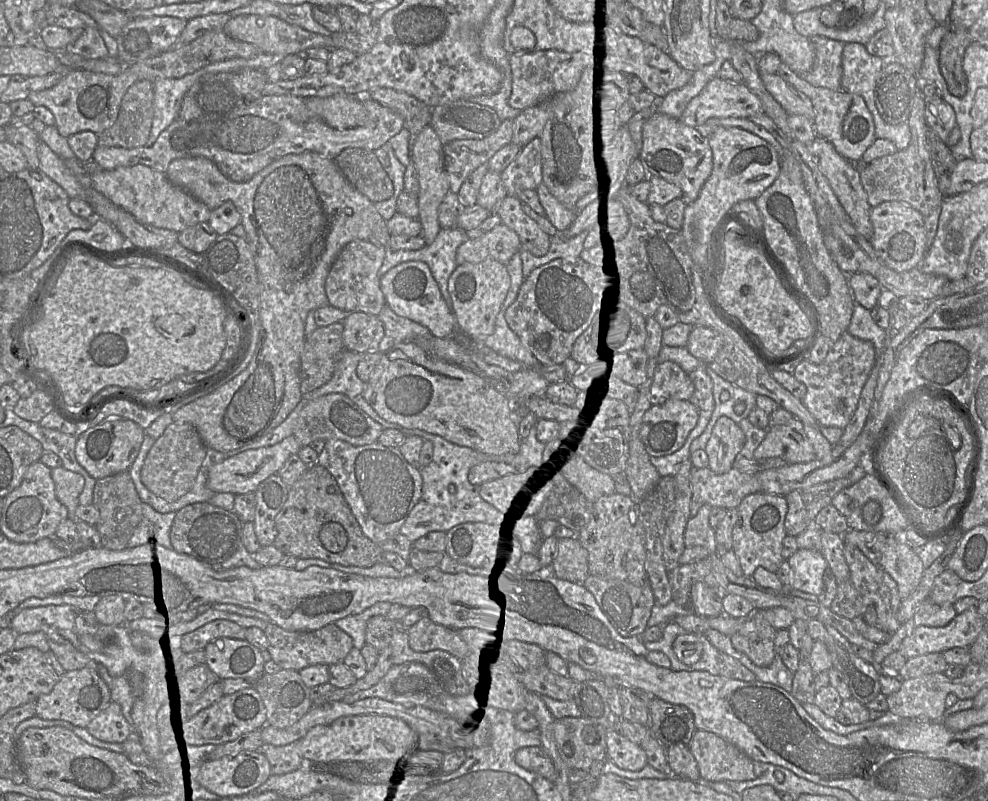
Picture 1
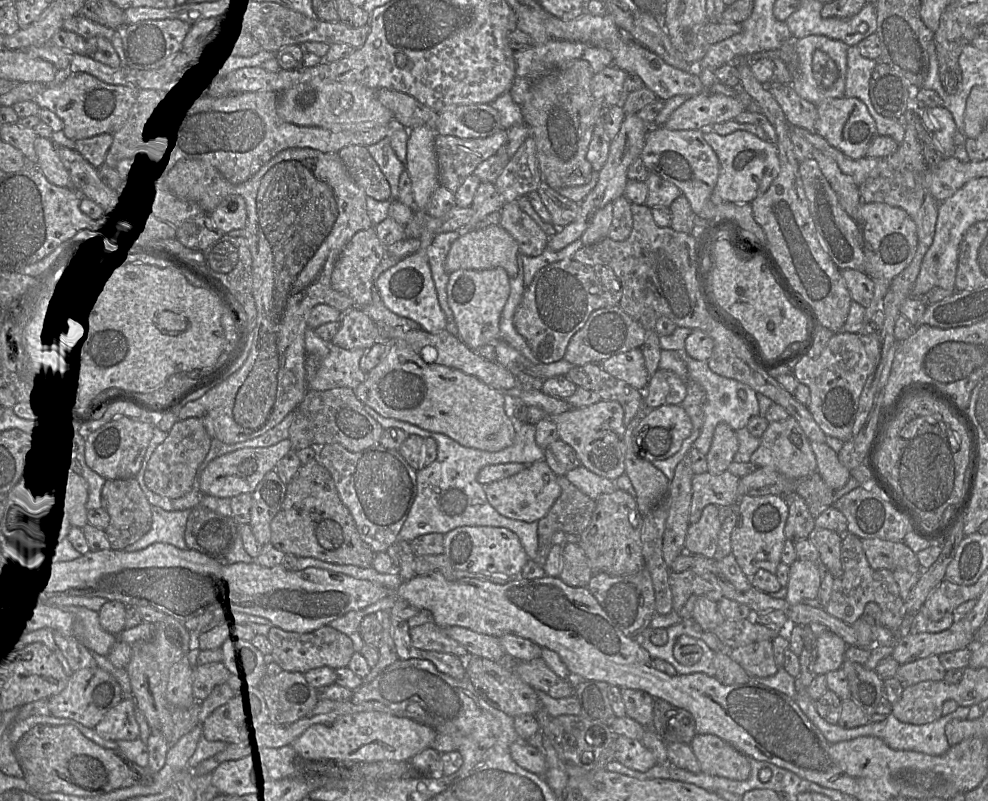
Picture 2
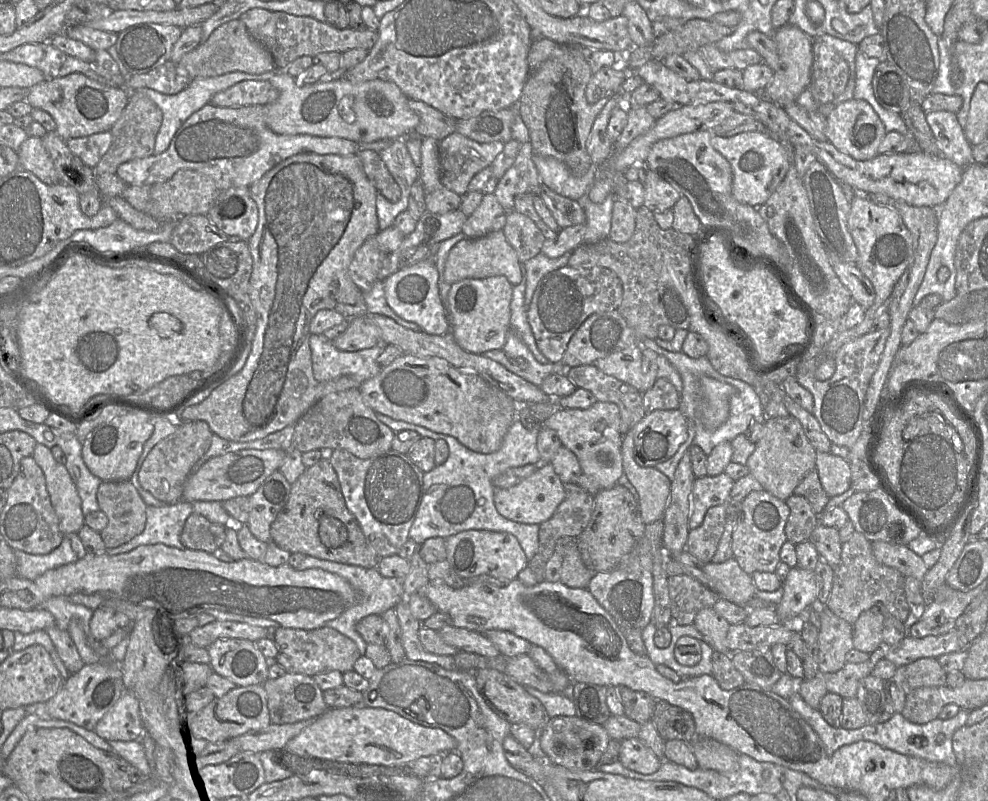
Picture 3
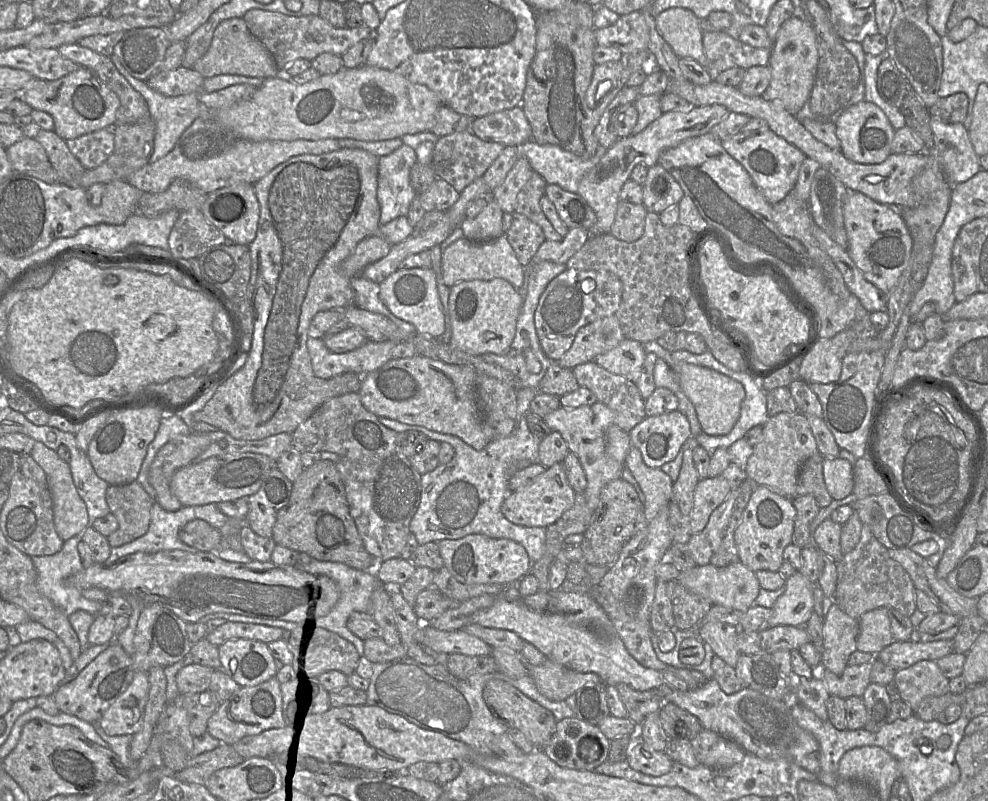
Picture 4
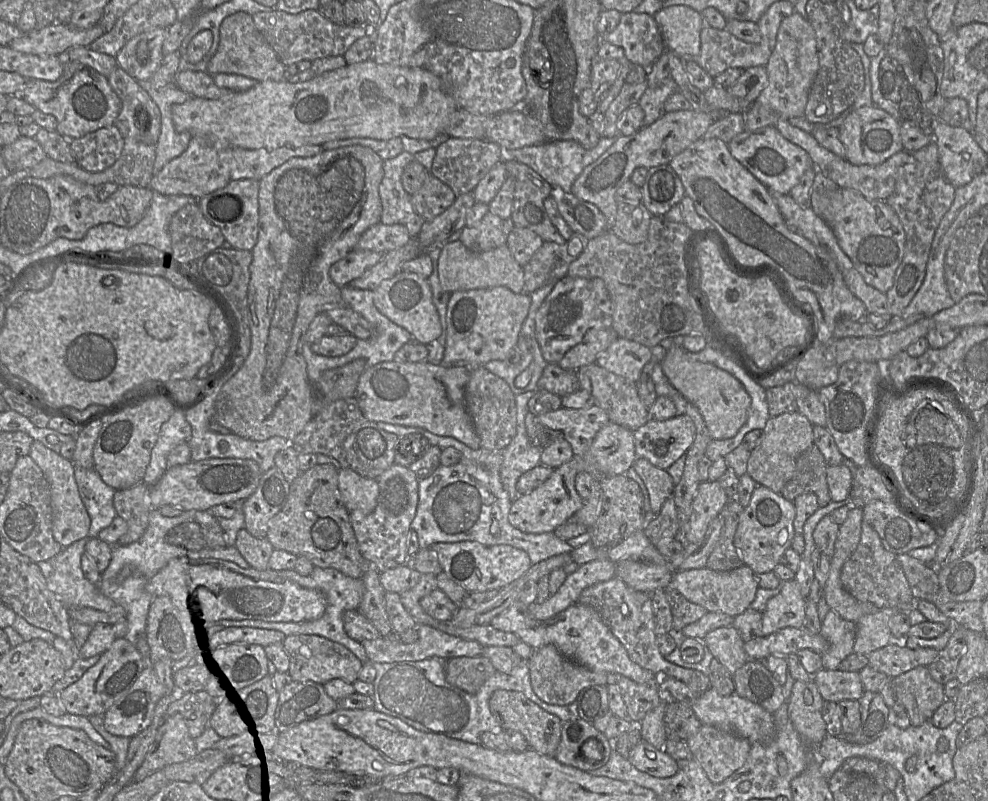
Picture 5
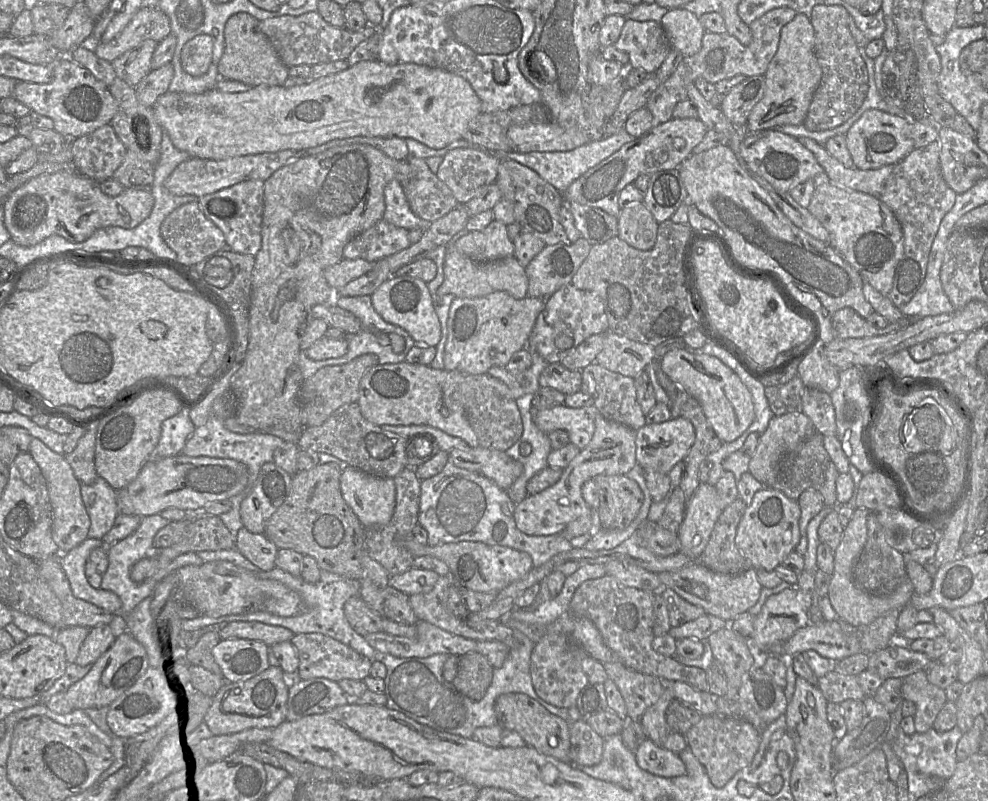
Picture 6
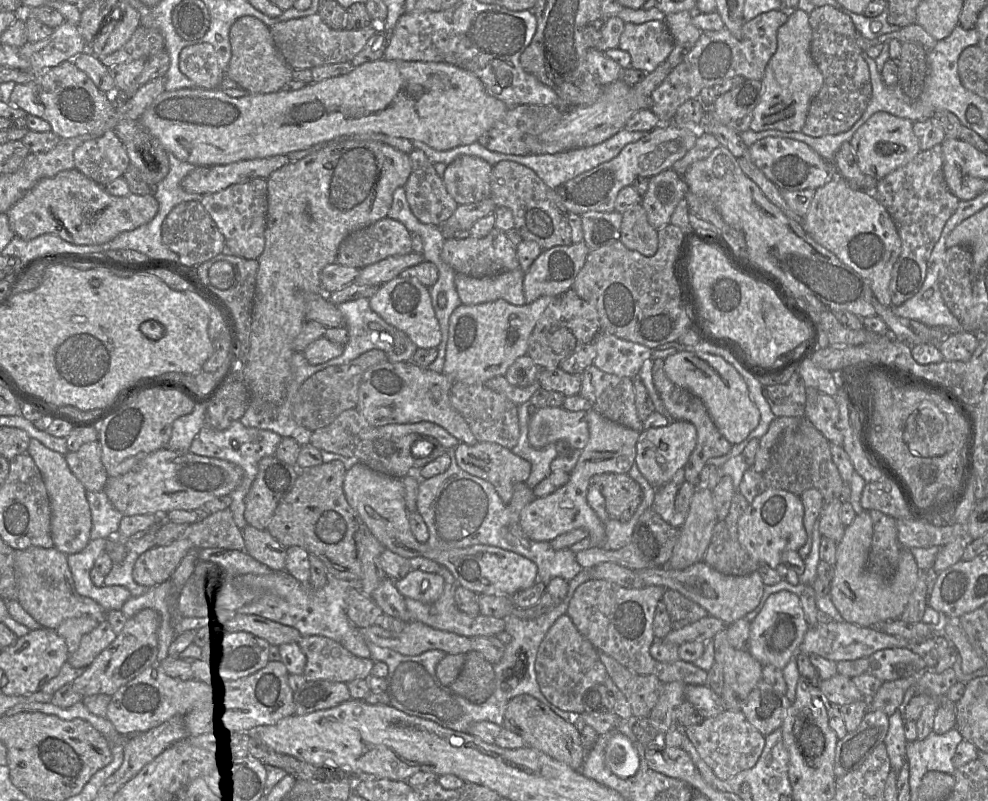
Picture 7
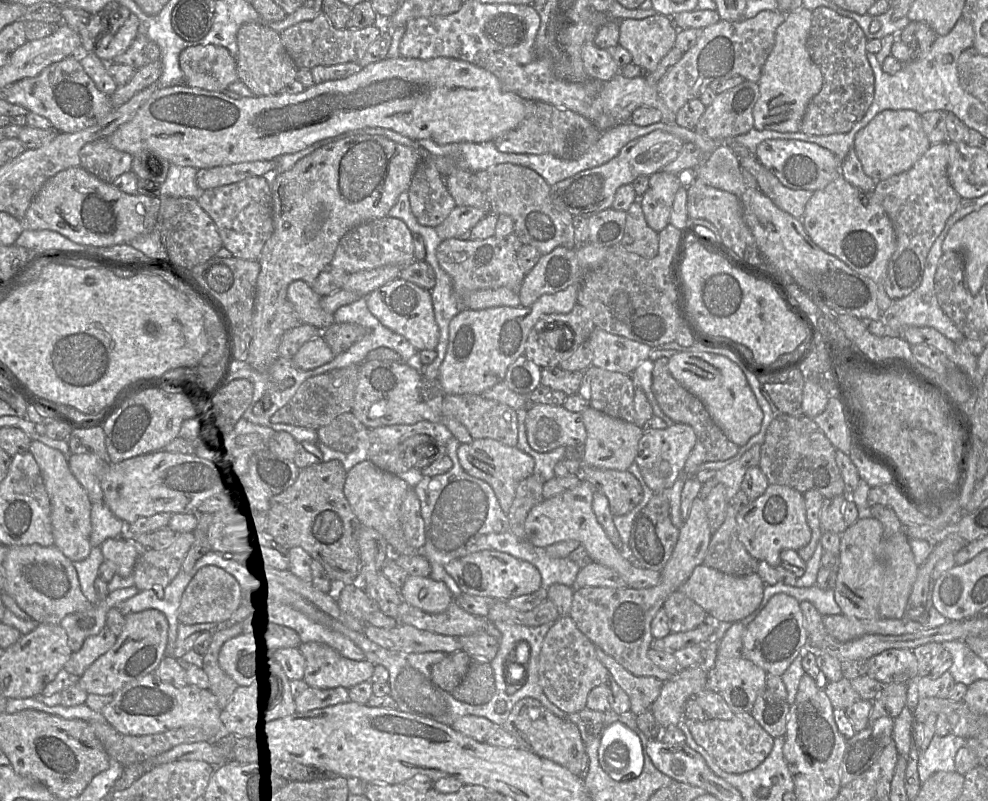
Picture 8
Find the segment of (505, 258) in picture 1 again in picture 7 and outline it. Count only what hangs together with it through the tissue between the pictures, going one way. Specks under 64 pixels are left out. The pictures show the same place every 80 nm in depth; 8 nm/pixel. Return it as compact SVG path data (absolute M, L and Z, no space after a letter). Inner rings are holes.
M519 268L494 276L473 278L455 275L455 286L464 305L477 305L503 299L510 304L526 304L523 290L524 272Z

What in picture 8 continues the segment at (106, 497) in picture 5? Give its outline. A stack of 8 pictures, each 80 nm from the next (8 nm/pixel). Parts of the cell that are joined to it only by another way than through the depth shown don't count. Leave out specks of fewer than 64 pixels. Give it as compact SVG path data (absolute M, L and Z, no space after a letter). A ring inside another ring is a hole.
M104 501L91 504L90 521L92 547L100 546L108 538L122 537L126 531L126 524L110 511Z

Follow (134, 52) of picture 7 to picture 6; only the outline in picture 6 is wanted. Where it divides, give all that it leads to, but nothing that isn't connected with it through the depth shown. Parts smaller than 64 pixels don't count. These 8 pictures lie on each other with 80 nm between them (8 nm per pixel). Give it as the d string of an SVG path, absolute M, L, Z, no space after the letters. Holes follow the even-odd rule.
M141 7L114 39L96 44L94 53L112 62L142 41L152 39L159 43L170 33L170 20L164 12L154 7Z

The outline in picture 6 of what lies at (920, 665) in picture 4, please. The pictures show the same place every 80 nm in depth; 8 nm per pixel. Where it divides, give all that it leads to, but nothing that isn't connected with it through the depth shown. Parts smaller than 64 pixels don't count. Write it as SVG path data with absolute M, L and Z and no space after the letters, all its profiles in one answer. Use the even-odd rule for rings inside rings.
M919 670L903 678L901 695L916 706L914 725L917 733L924 733L933 727L936 716L947 702L944 689L930 683L926 670Z

